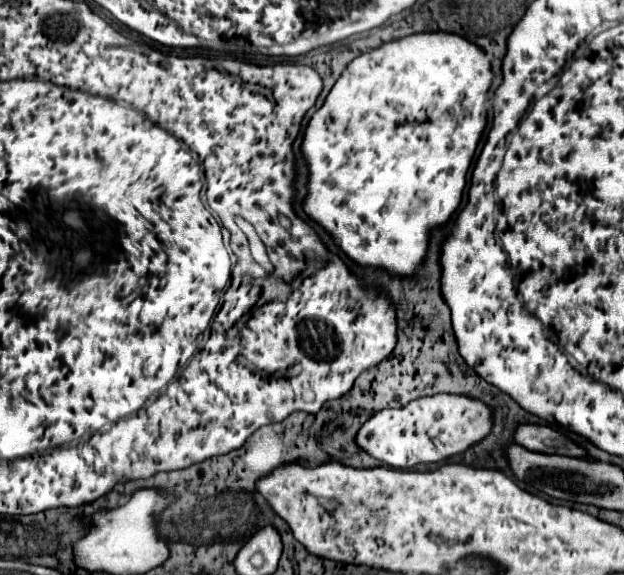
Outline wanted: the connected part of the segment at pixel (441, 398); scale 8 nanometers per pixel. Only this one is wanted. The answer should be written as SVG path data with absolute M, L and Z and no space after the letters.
M438 393L420 397L400 409L384 409L370 417L358 431L356 443L374 459L396 467L410 469L418 463L438 463L462 455L468 447L482 441L494 425L494 409L480 399L466 395Z

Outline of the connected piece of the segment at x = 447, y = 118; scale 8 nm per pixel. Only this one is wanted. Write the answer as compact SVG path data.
M448 31L412 33L412 35L388 41L376 49L370 49L370 51L358 55L354 61L350 61L350 65L346 65L346 69L338 77L338 83L334 83L334 87L330 89L324 105L308 121L308 127L306 127L306 133L302 139L302 147L300 147L304 159L306 159L306 165L308 165L308 173L310 173L308 191L306 191L306 197L302 203L304 213L312 221L322 225L330 233L334 243L354 263L364 265L364 267L384 269L390 277L410 277L410 273L414 273L414 269L418 269L418 265L422 265L422 261L426 259L426 249L430 243L432 229L446 225L462 201L466 173L470 169L474 151L476 151L482 131L486 127L486 117L488 117L486 115L488 113L486 99L488 99L490 87L492 87L492 81L494 81L494 75L492 75L492 65L490 65L490 59L486 57L486 51L480 45L470 43L462 35L448 33Z

